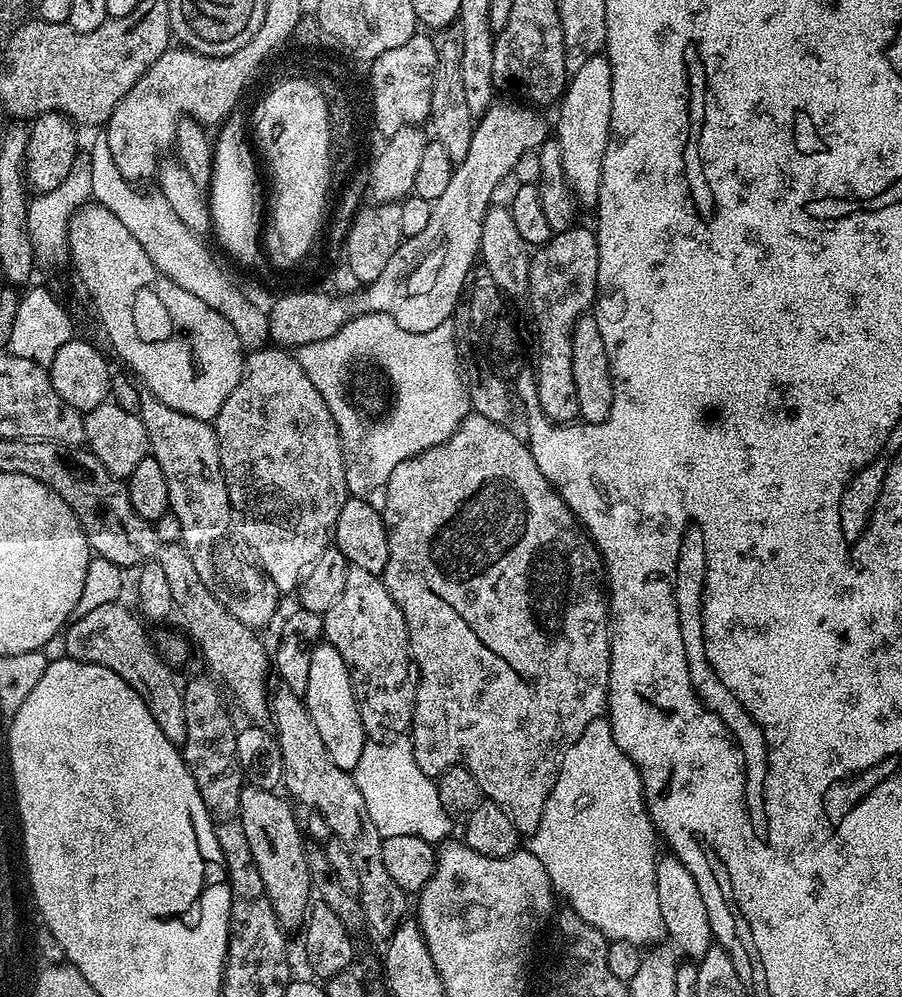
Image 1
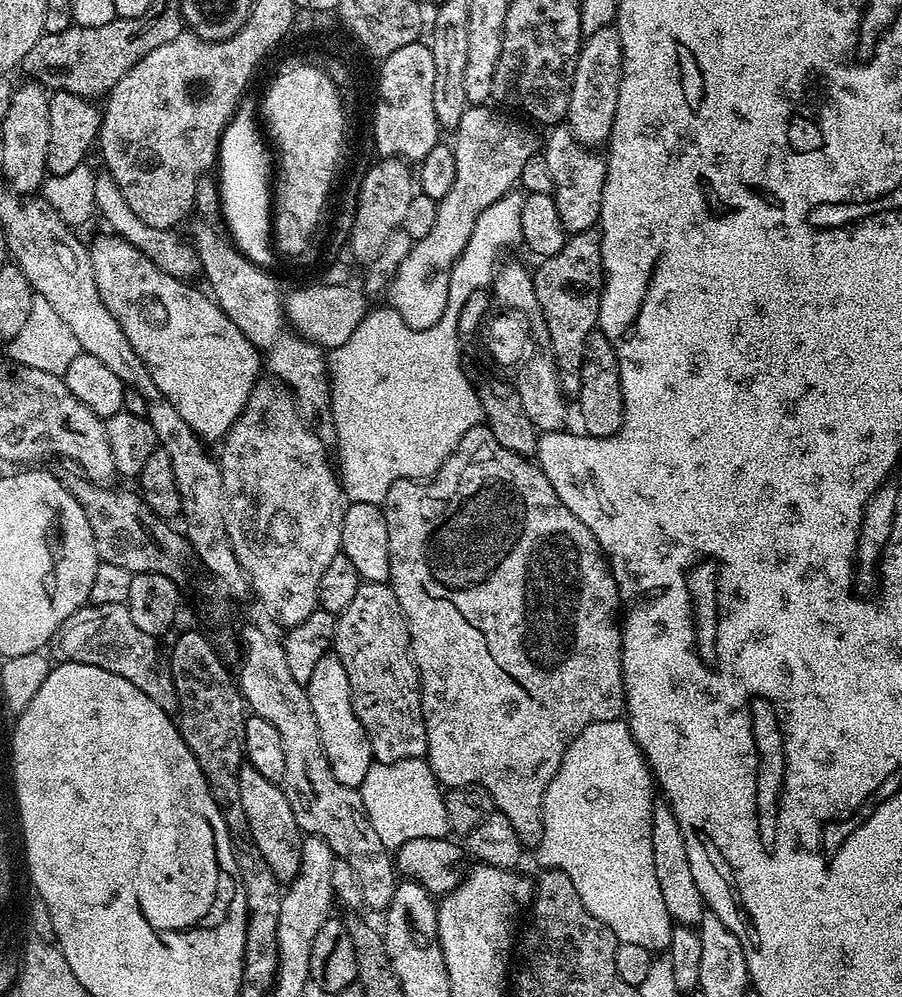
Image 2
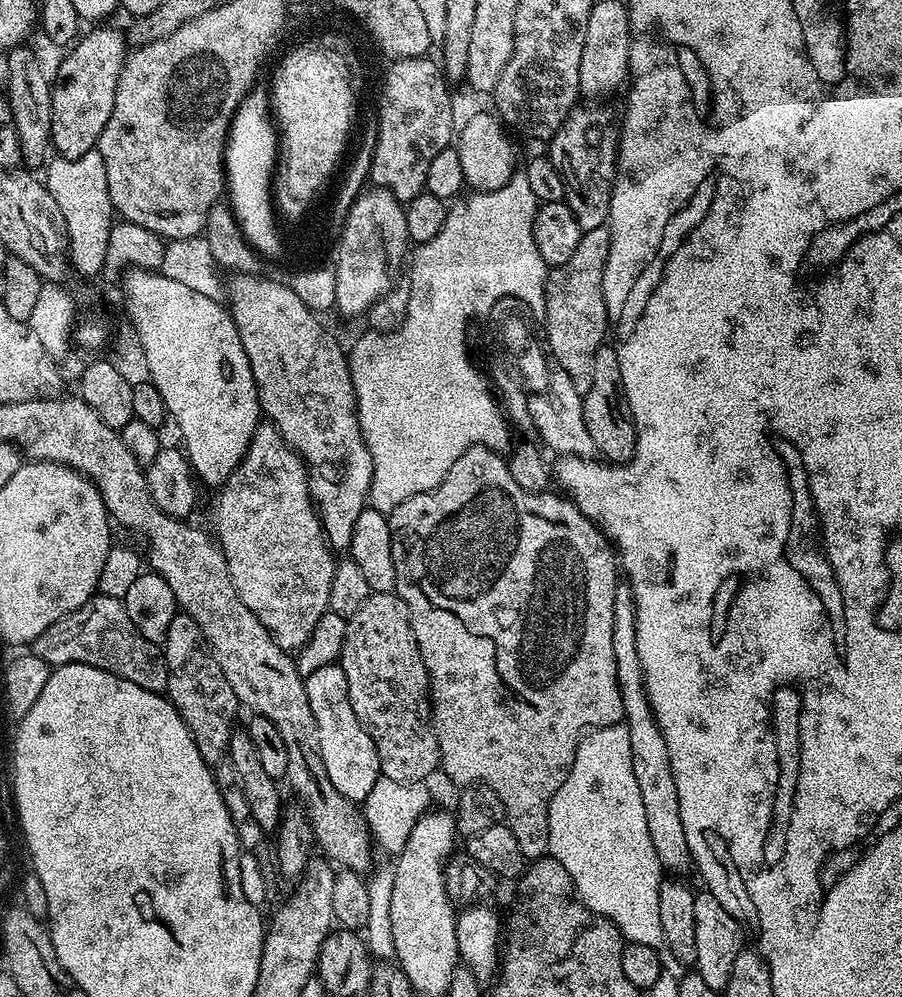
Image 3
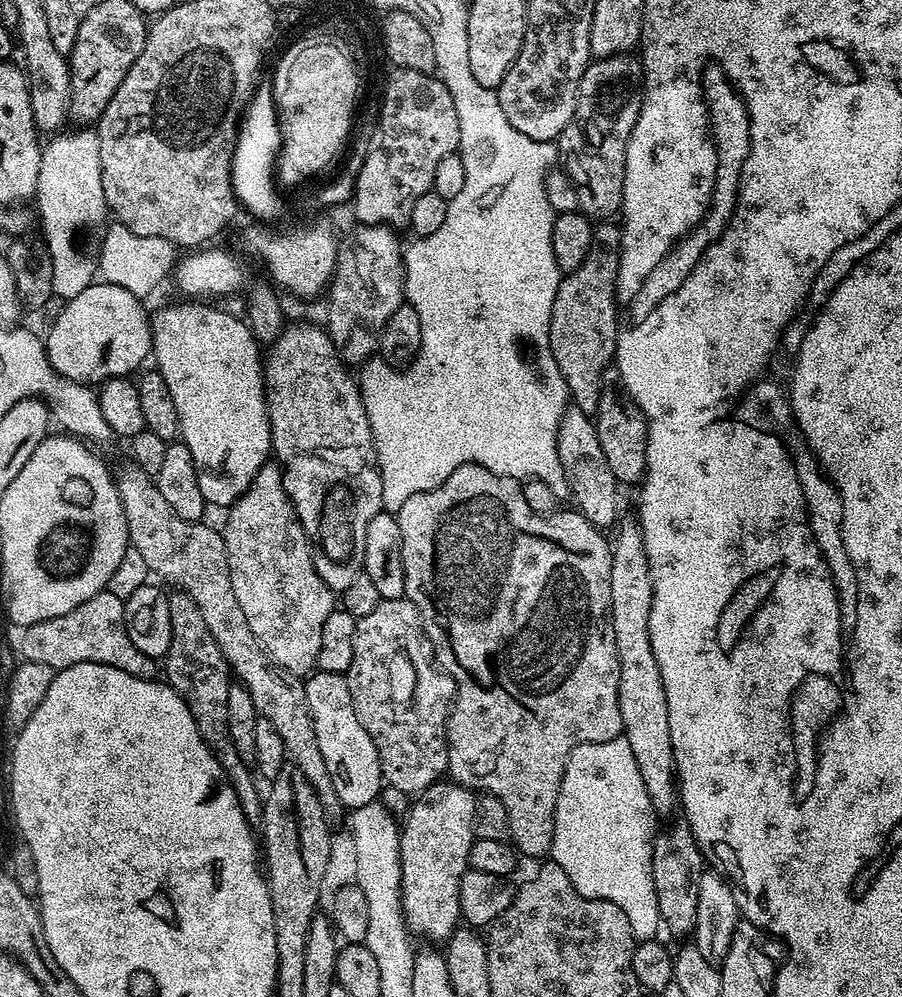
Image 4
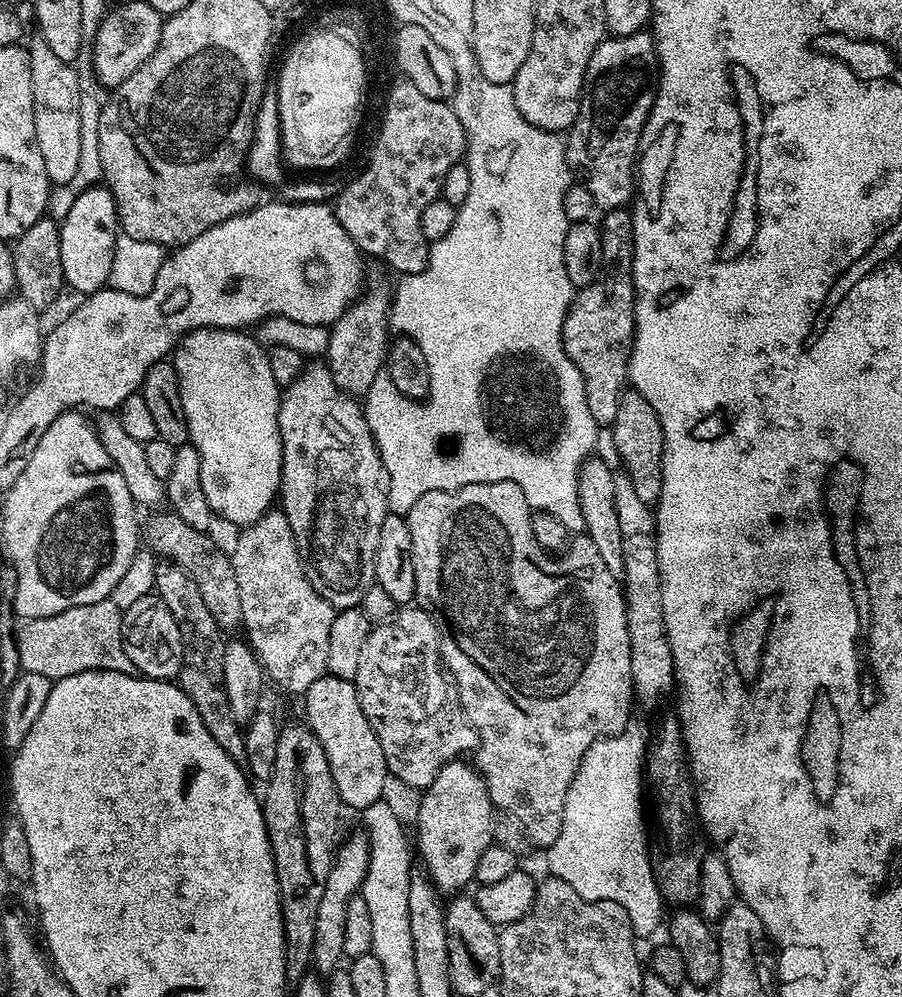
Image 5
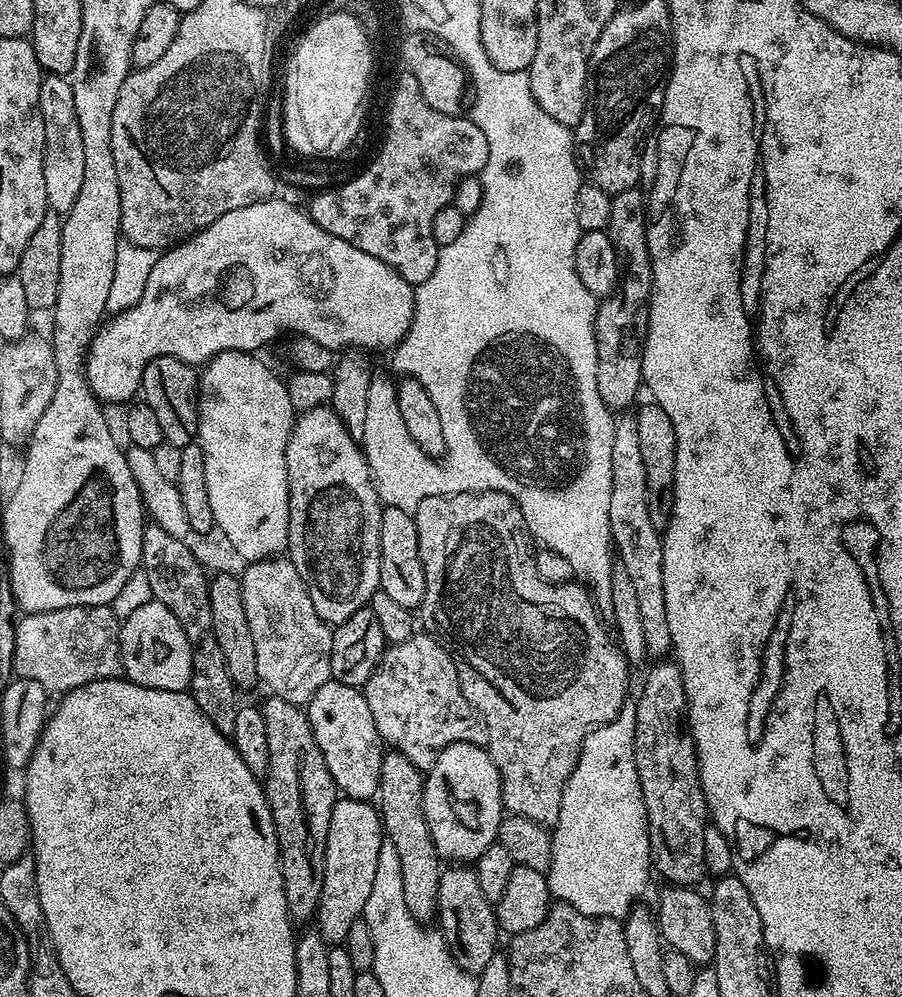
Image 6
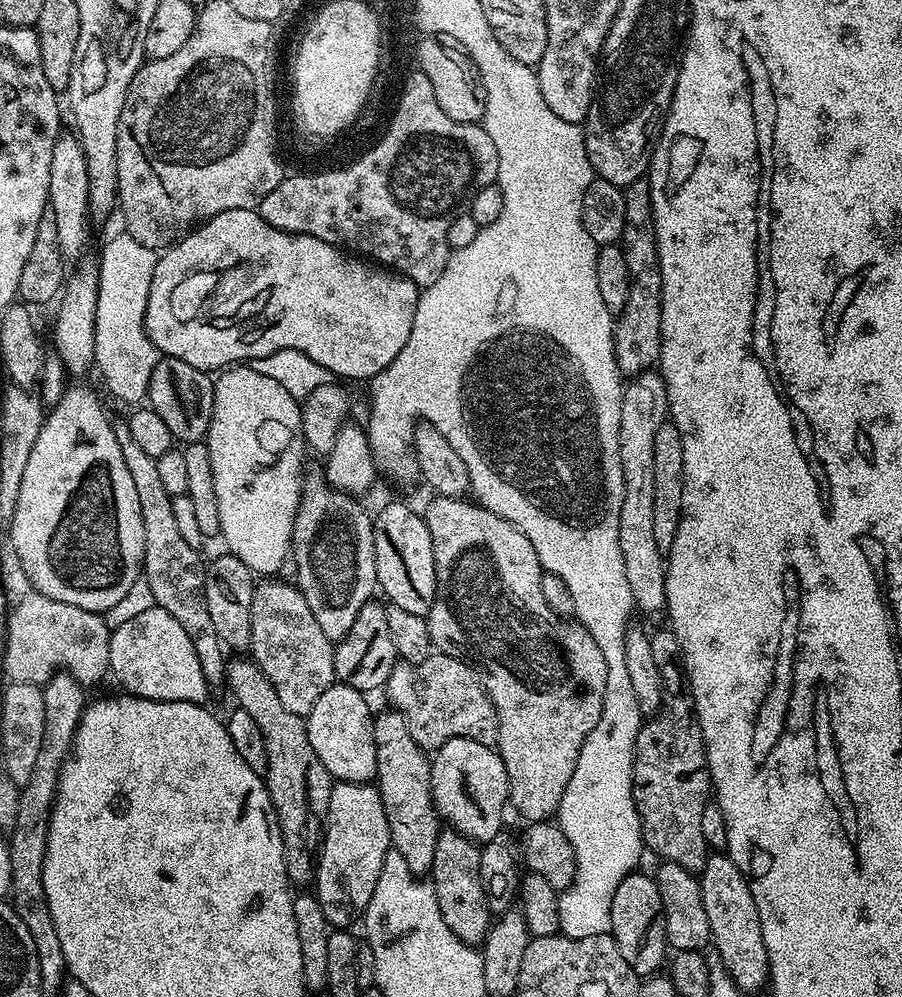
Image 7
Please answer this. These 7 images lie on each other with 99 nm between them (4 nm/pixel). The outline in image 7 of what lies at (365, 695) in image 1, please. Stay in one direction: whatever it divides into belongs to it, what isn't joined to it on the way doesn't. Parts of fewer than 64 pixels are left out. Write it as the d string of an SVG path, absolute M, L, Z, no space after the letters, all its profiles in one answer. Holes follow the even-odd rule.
M429 654L416 663L397 663L386 685L388 700L406 718L414 742L425 750L435 750L450 738L474 738L474 742L495 745L498 714L476 675L458 658Z

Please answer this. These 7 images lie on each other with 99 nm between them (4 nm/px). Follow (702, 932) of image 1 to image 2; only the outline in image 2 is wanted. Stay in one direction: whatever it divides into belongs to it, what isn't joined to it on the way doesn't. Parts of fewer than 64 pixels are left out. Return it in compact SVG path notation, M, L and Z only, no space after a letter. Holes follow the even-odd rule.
M667 802L653 803L650 847L654 850L654 869L671 919L680 926L699 925L706 905L694 882L694 873L690 871L690 858L686 858L686 838L682 838L682 826L678 826L678 818L674 818L674 810Z

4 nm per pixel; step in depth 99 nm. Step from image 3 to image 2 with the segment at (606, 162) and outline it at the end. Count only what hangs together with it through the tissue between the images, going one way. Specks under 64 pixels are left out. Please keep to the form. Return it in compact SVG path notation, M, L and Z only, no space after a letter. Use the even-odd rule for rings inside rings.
M556 126L552 132L543 137L542 155L546 158L546 166L550 170L552 179L552 197L558 206L558 218L562 218L562 226L568 233L585 232L591 228L596 228L600 223L600 211L602 210L602 190L604 189L604 179L608 169L605 157L600 156L599 151L593 150L587 144L579 144L574 138L574 134L567 126Z

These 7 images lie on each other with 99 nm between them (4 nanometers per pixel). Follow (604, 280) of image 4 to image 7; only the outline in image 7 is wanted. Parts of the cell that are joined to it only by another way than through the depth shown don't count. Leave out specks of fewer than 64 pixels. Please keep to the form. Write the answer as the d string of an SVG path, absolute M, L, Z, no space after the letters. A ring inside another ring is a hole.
M647 179L635 180L624 189L626 198L626 224L618 247L624 251L626 266L632 275L630 298L615 317L612 337L618 370L633 378L651 369L660 359L662 334L662 270L658 262L658 246L652 213L652 195Z

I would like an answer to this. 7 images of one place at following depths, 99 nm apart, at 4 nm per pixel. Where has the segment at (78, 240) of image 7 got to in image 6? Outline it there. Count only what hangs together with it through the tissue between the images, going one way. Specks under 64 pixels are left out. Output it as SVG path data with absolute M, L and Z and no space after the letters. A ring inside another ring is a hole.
M48 74L40 81L40 113L46 130L42 178L46 178L46 198L53 212L66 214L82 190L82 177L86 157L82 151L82 130L78 126L78 113L74 111L74 90L68 76Z

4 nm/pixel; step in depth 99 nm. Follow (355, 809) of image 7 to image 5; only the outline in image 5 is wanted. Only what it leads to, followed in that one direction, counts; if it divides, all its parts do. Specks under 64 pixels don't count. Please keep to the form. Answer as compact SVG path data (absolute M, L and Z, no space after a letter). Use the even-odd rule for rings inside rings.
M356 830L353 836L339 841L332 857L332 869L326 878L326 890L318 902L318 914L314 917L314 950L312 968L321 977L327 978L341 967L340 960L345 959L342 941L346 939L346 906L363 889L366 878L366 866L370 862L368 838L363 831Z

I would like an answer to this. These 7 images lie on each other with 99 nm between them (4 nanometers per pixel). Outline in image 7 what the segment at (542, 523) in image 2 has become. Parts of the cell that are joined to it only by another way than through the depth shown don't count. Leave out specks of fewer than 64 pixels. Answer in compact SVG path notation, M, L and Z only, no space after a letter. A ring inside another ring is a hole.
M455 496L432 498L428 509L423 509L422 515L430 530L430 542L434 546L434 566L436 567L436 597L426 617L432 647L445 656L458 658L476 675L498 714L498 738L494 747L506 766L508 798L511 807L516 807L525 816L525 821L551 821L560 811L562 794L566 794L566 785L570 783L570 778L574 778L574 766L578 766L578 754L582 750L582 742L586 742L590 730L594 730L602 714L602 702L606 694L606 658L602 658L602 650L598 650L598 642L594 642L594 638L586 631L583 624L573 622L550 610L546 598L542 598L540 559L538 554L534 554L534 546L530 546L530 538L526 538L522 530L515 528L506 518L480 507L471 499Z

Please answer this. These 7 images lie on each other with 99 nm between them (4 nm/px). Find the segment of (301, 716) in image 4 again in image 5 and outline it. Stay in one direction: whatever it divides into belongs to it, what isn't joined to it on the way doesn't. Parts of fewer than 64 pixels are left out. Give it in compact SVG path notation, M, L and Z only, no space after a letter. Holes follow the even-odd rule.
M160 510L153 516L156 517L149 522L148 528L146 524L147 547L157 557L182 566L182 570L190 574L194 586L198 586L198 594L202 594L206 602L206 610L210 610L220 629L239 629L242 624L242 602L238 598L238 578L234 578L231 555L225 549L223 552L211 540L208 532L199 532L194 530L194 526L186 526L186 522L182 522L182 518L178 518L172 511Z

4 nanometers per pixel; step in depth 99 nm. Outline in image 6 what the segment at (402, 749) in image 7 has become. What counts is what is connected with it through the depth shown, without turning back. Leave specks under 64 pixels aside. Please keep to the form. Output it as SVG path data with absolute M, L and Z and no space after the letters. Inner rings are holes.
M385 751L380 771L380 785L376 791L380 821L384 823L384 835L387 840L394 842L394 850L398 850L398 862L402 866L402 898L406 898L406 906L414 919L421 922L432 922L437 919L438 882L442 871L440 855L436 853L434 842L430 838L430 830L426 826L424 813L424 777L425 773L410 762L400 752Z

